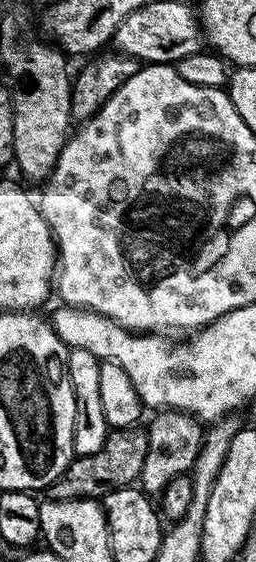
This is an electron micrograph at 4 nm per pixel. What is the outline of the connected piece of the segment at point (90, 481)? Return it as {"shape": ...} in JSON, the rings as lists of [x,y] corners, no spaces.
{"shape":[[[143,426],[127,427],[117,431],[109,430],[106,441],[102,441],[102,449],[98,453],[76,455],[66,469],[62,469],[62,477],[47,488],[48,499],[58,501],[74,501],[75,499],[94,499],[109,495],[123,487],[131,487],[139,480],[142,465],[145,464],[148,432]]]}

